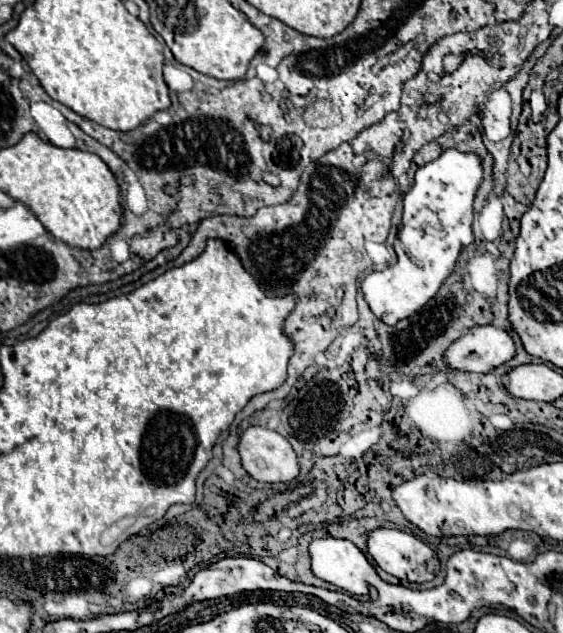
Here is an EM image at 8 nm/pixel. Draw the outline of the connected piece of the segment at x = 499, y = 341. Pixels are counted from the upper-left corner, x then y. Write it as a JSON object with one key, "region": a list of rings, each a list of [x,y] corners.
{"region":[[[475,326],[469,334],[455,340],[447,352],[445,360],[453,370],[481,372],[487,374],[497,366],[507,364],[515,358],[515,342],[503,330],[495,326]]]}

